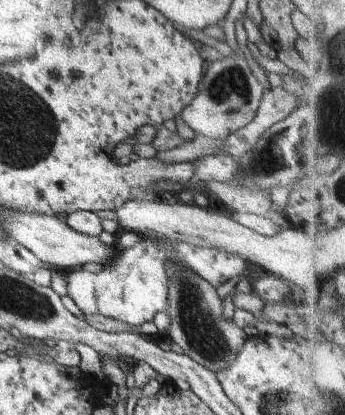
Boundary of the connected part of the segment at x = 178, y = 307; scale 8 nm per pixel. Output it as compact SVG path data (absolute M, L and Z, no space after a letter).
M174 257L165 262L165 272L169 280L167 313L170 325L167 333L172 342L179 344L189 358L214 373L233 366L248 335L233 320L223 317L222 300L217 296L217 288L181 262L175 261Z

